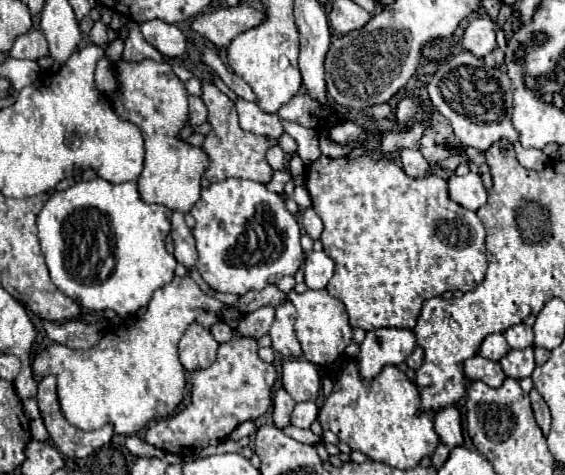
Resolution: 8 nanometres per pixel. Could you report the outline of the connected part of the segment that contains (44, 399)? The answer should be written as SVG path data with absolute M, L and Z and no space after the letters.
M44 376L40 380L36 398L38 398L38 408L40 408L40 414L42 414L42 420L48 428L48 432L50 432L50 438L54 440L54 446L64 456L86 458L96 448L110 442L110 438L114 436L112 424L106 424L100 430L84 432L84 430L72 426L64 418L64 414L60 410L58 394L56 394L56 376Z

